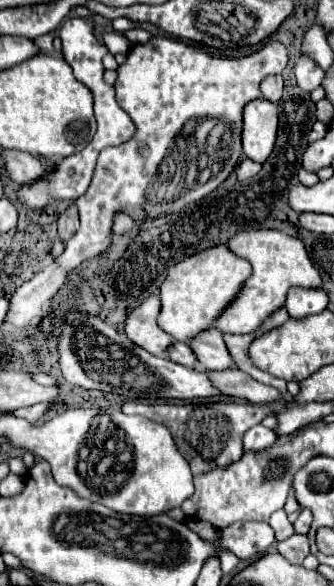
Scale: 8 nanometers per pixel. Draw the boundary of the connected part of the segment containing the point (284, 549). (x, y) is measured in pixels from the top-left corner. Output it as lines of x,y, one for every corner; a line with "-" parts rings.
295,533
293,537
285,539
285,541
279,541
277,543
277,551
293,565
301,565
303,559
309,555
309,541
305,535
299,535

